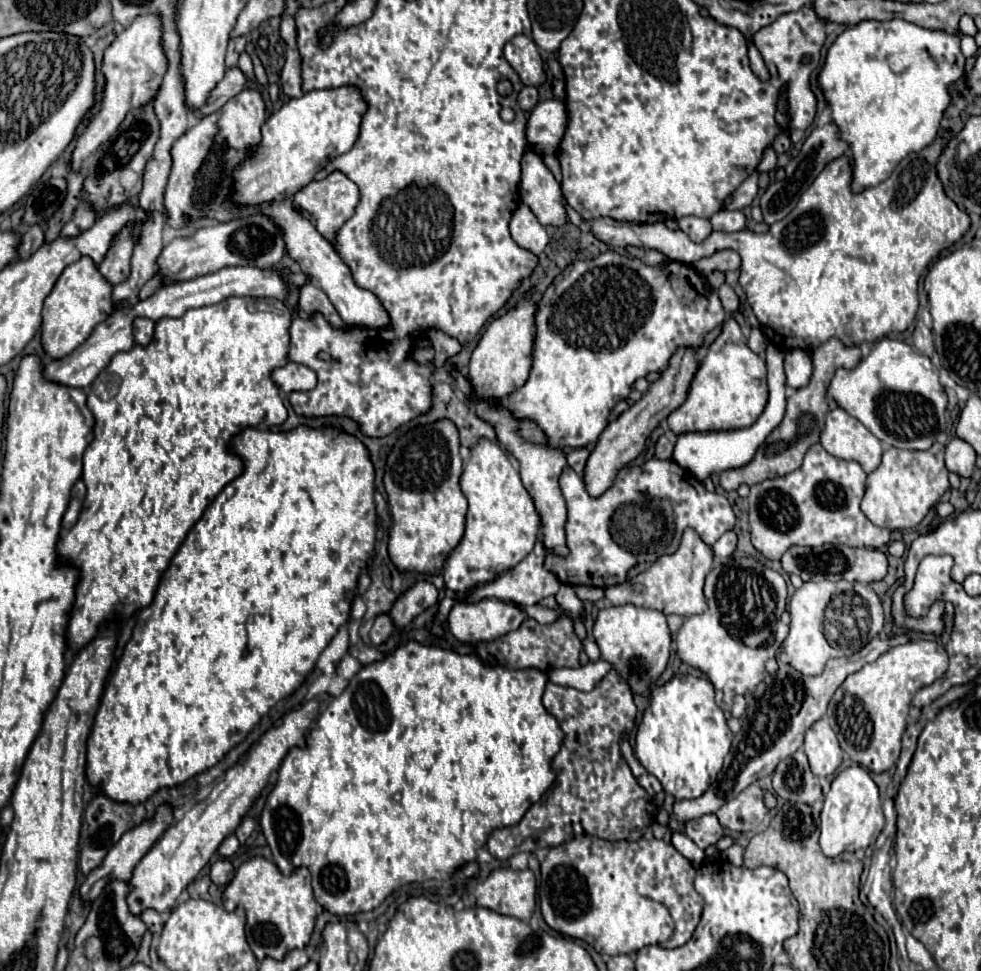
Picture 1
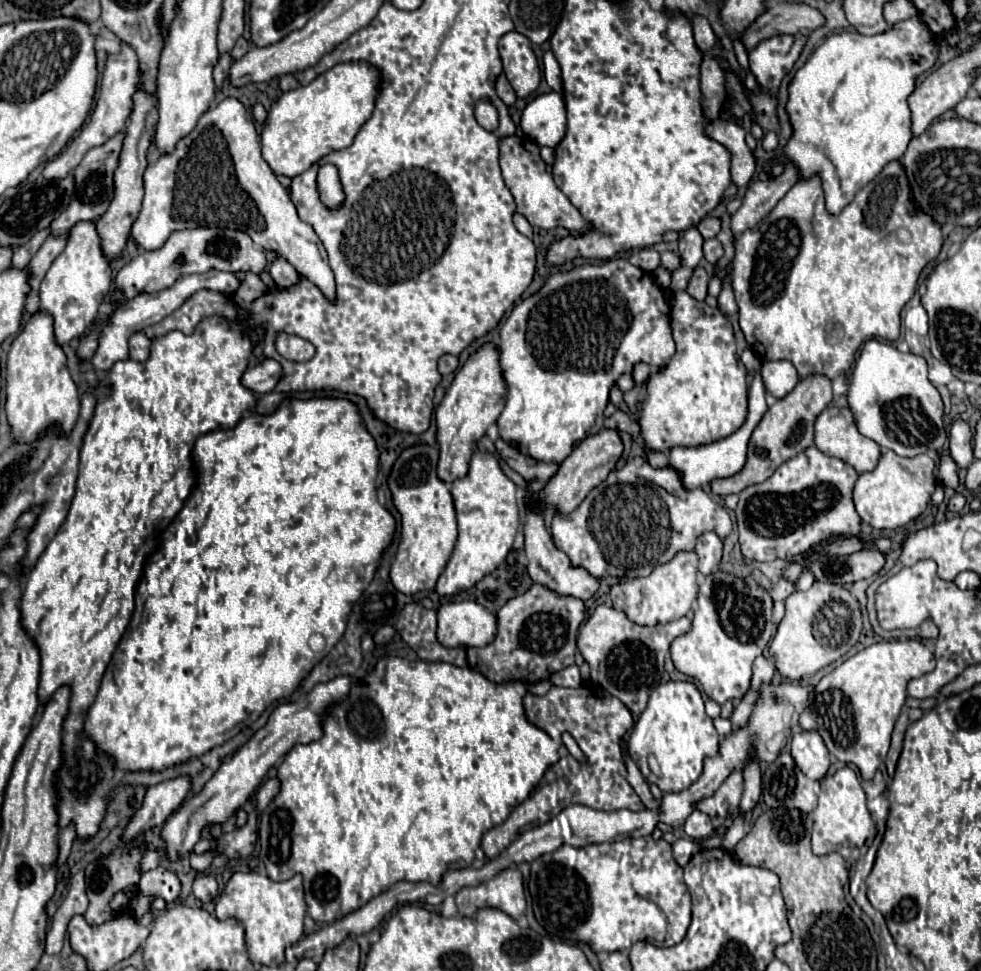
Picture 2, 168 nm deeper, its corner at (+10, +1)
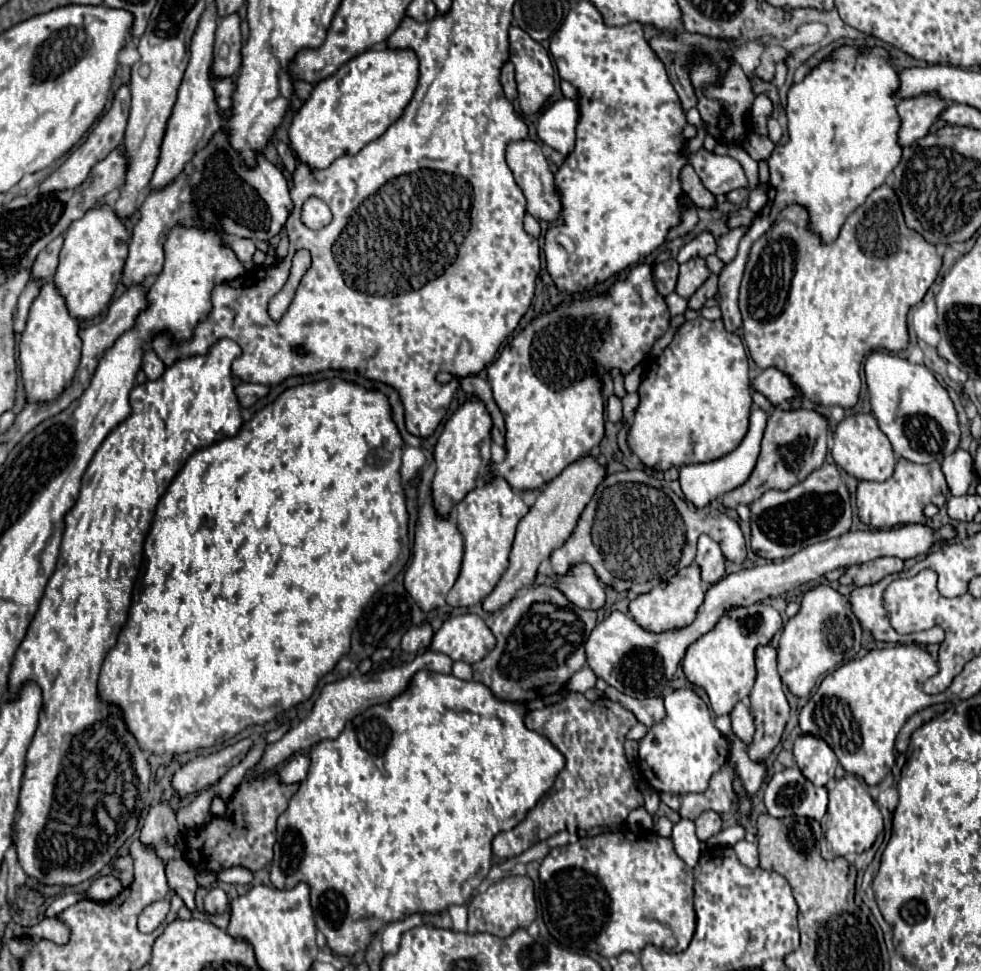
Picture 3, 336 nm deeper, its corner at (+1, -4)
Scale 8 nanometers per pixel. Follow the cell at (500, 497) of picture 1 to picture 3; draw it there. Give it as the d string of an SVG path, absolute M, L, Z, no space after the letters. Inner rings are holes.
M495 477L481 487L475 487L471 493L465 495L463 501L457 503L455 521L465 541L465 555L457 583L447 595L447 603L451 607L471 607L483 601L493 591L499 577L509 565L515 529L519 521L527 515L527 511L529 507L523 503L521 495L515 493L503 477Z

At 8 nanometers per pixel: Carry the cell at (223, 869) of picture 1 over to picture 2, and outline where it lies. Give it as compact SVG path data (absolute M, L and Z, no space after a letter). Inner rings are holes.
M198 874L198 878L194 880L194 886L192 886L192 894L204 904L212 902L218 896L218 884L216 884L214 876Z

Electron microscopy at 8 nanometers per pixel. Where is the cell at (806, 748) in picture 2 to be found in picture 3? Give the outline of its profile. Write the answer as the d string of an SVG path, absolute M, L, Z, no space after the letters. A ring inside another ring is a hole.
M799 735L795 739L793 755L801 773L813 785L825 785L827 781L831 781L839 765L839 759L831 751L831 747L815 735Z

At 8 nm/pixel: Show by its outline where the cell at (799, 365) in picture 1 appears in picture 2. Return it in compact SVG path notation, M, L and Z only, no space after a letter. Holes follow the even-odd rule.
M764 360L760 374L766 392L772 394L774 398L784 398L800 380L796 368L786 360L778 360L778 362Z

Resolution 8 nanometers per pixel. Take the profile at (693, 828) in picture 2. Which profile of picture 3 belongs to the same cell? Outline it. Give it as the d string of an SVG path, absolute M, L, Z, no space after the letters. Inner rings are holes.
M707 811L695 819L695 827L697 827L699 841L707 841L709 837L713 837L721 831L721 817L713 811Z

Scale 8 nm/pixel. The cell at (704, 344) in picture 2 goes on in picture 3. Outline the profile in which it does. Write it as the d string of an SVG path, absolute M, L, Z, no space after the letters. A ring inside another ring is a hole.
M697 317L693 321L685 321L675 339L657 359L653 373L649 371L639 387L641 403L635 411L635 421L629 429L629 447L639 459L657 471L667 471L669 467L681 467L687 463L705 463L719 459L731 453L747 433L747 417L753 405L751 399L751 379L749 379L749 363L743 341L739 335L727 331L723 321L709 321L705 317Z

